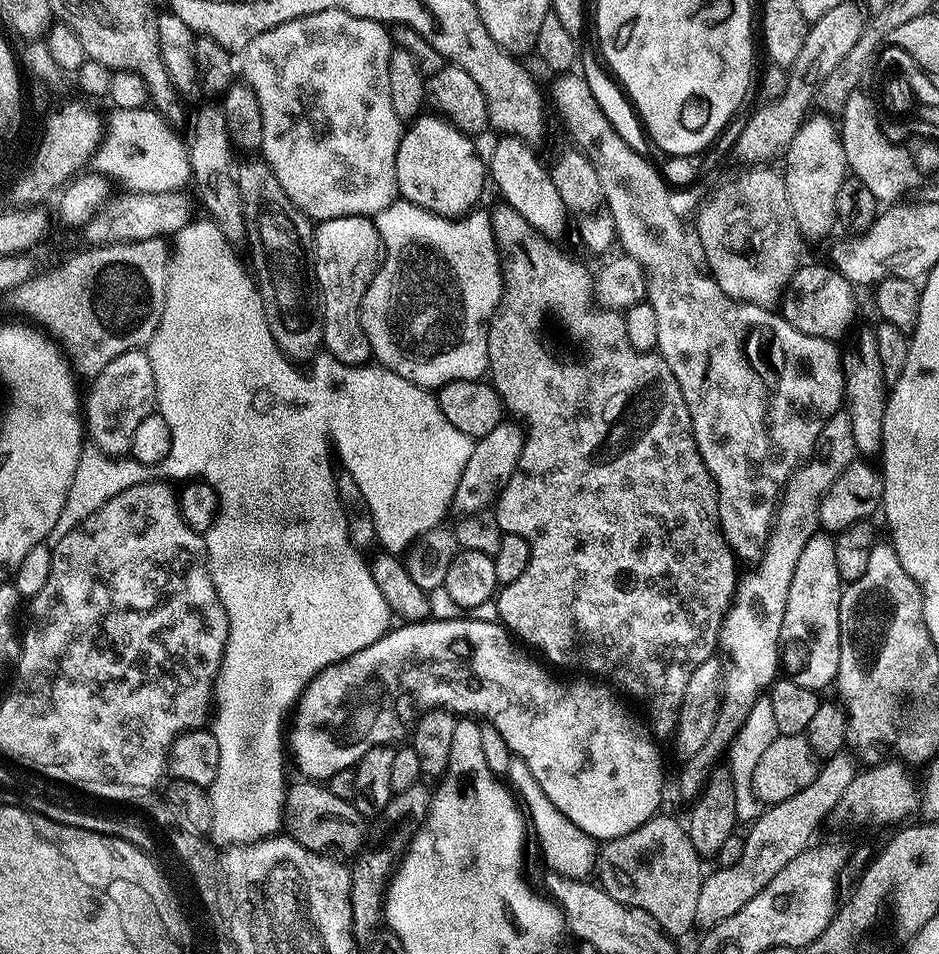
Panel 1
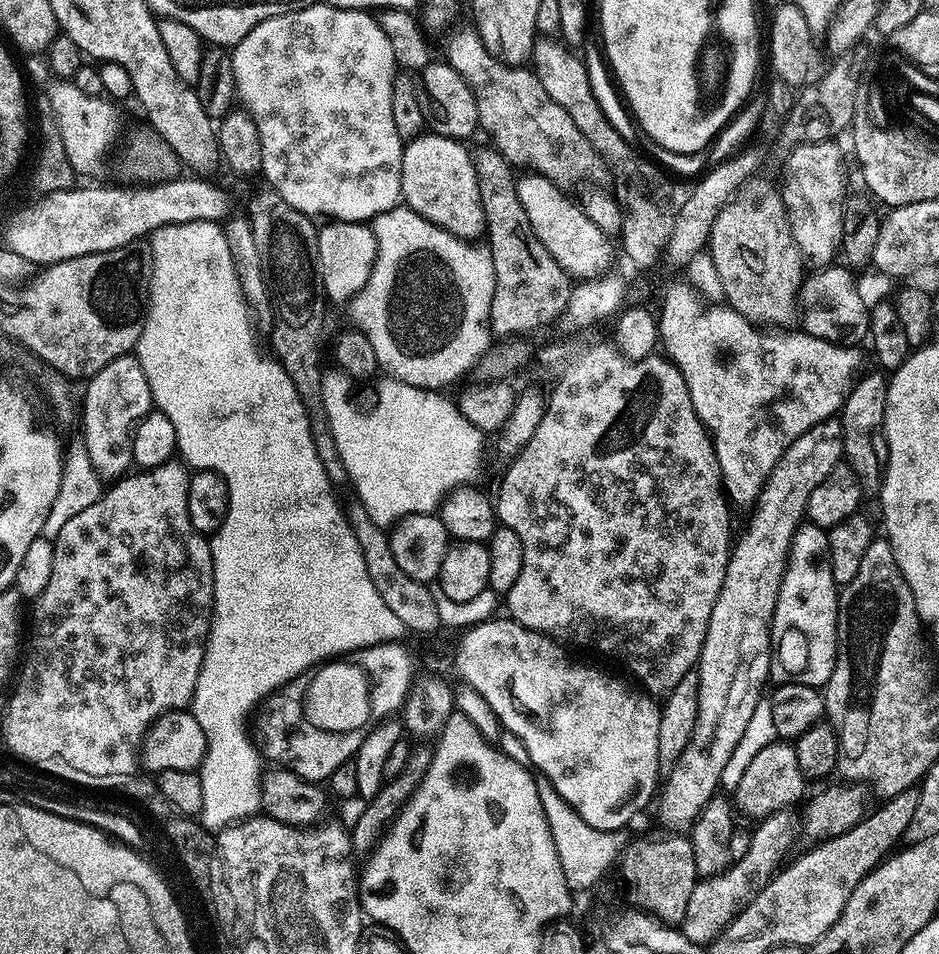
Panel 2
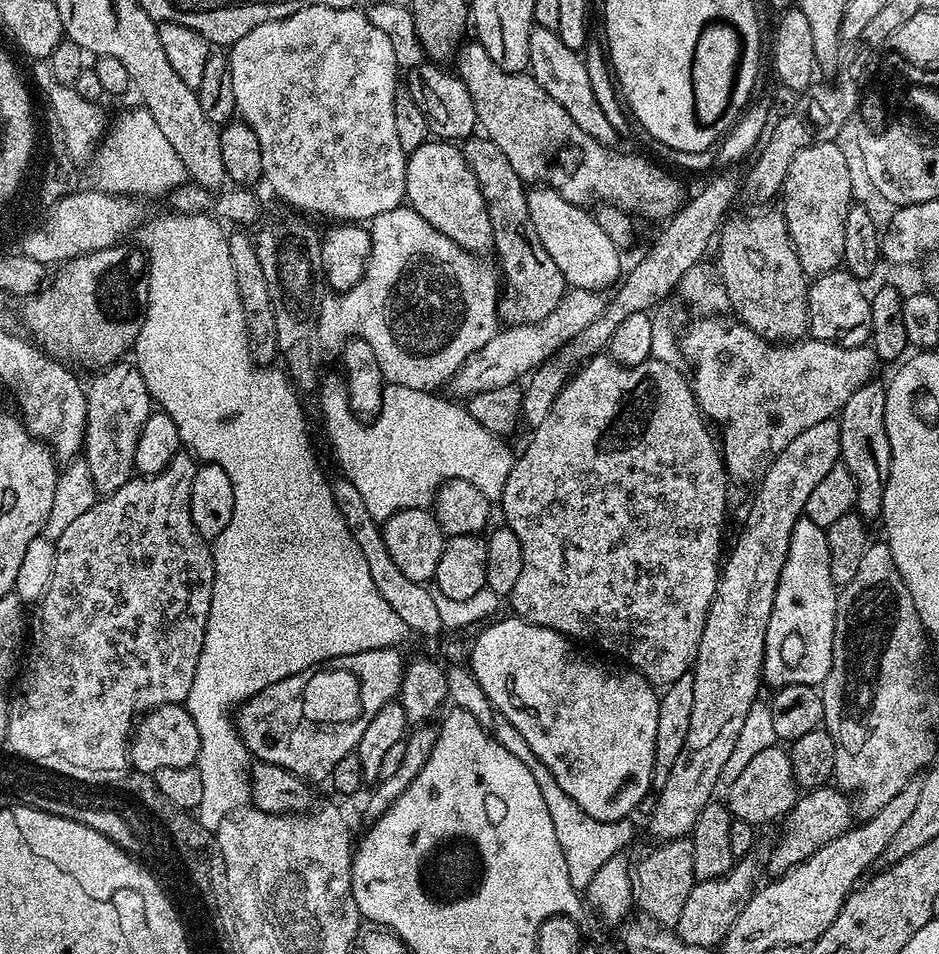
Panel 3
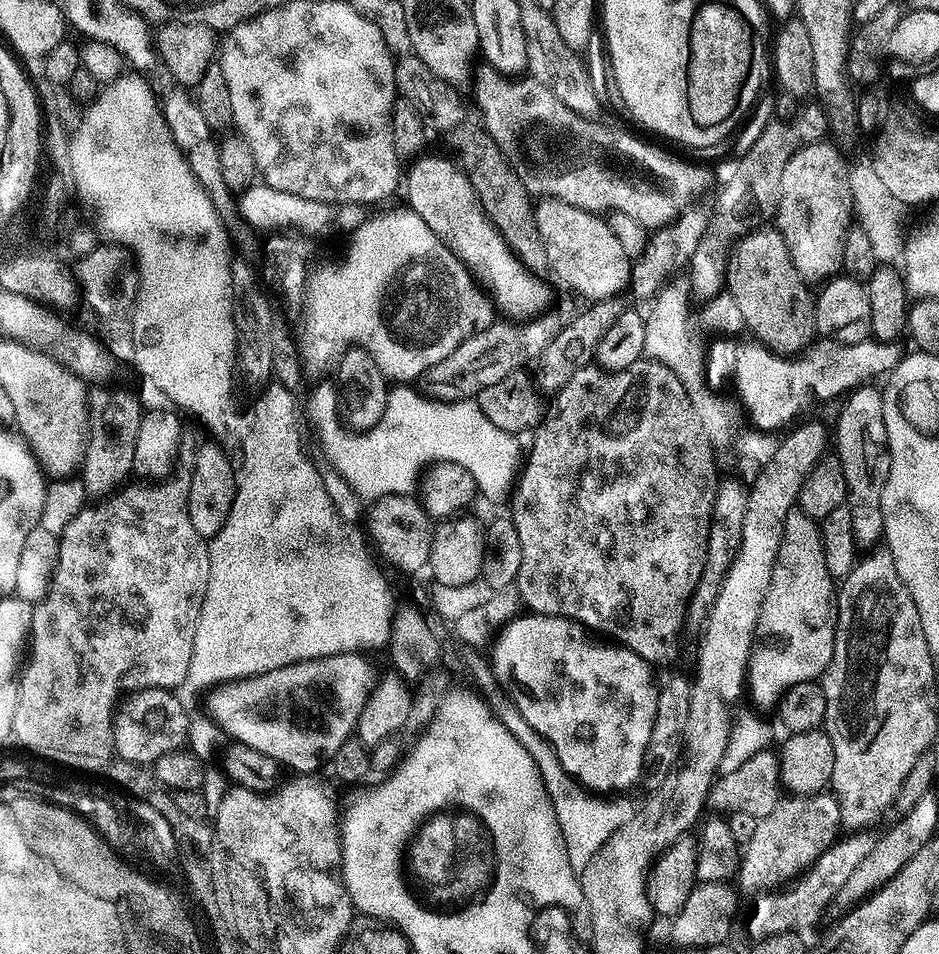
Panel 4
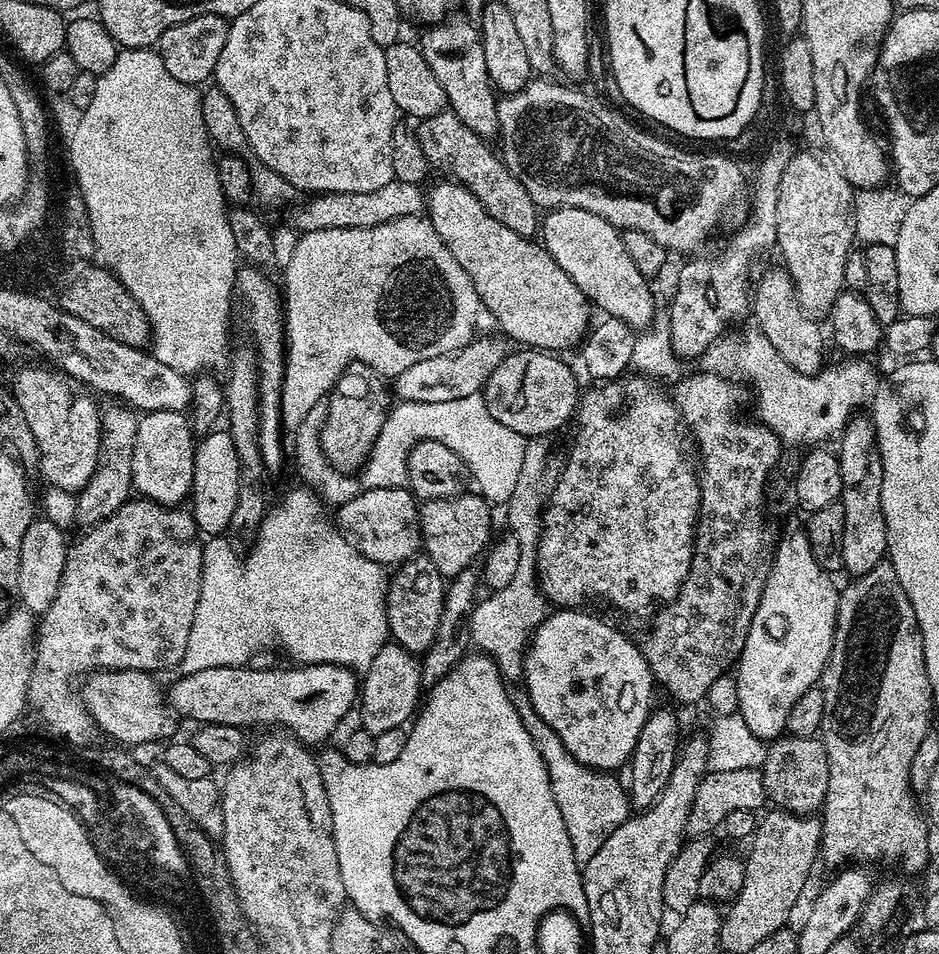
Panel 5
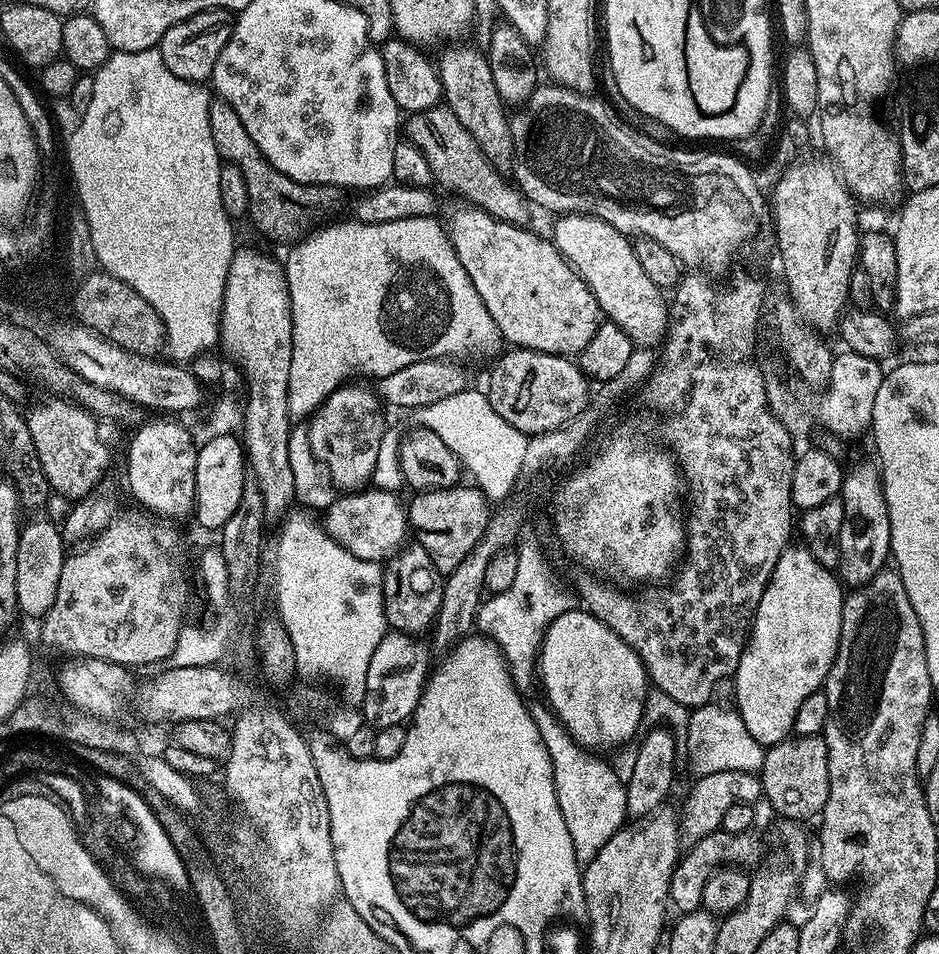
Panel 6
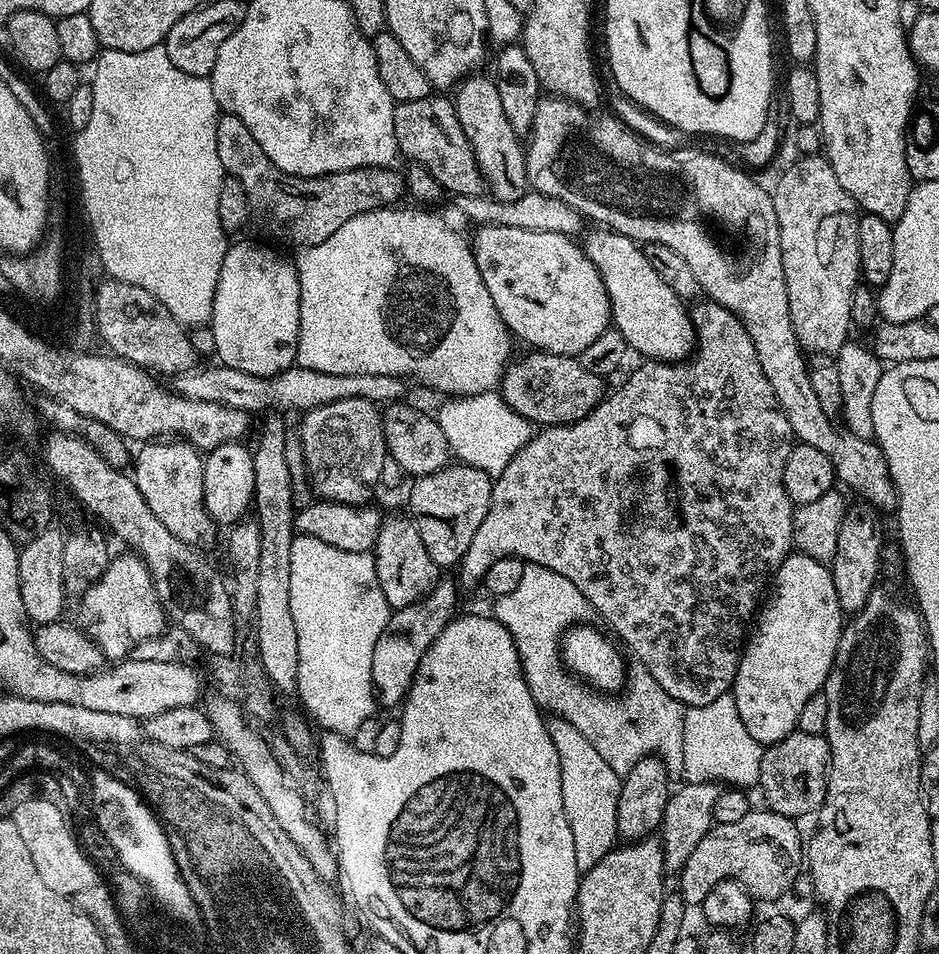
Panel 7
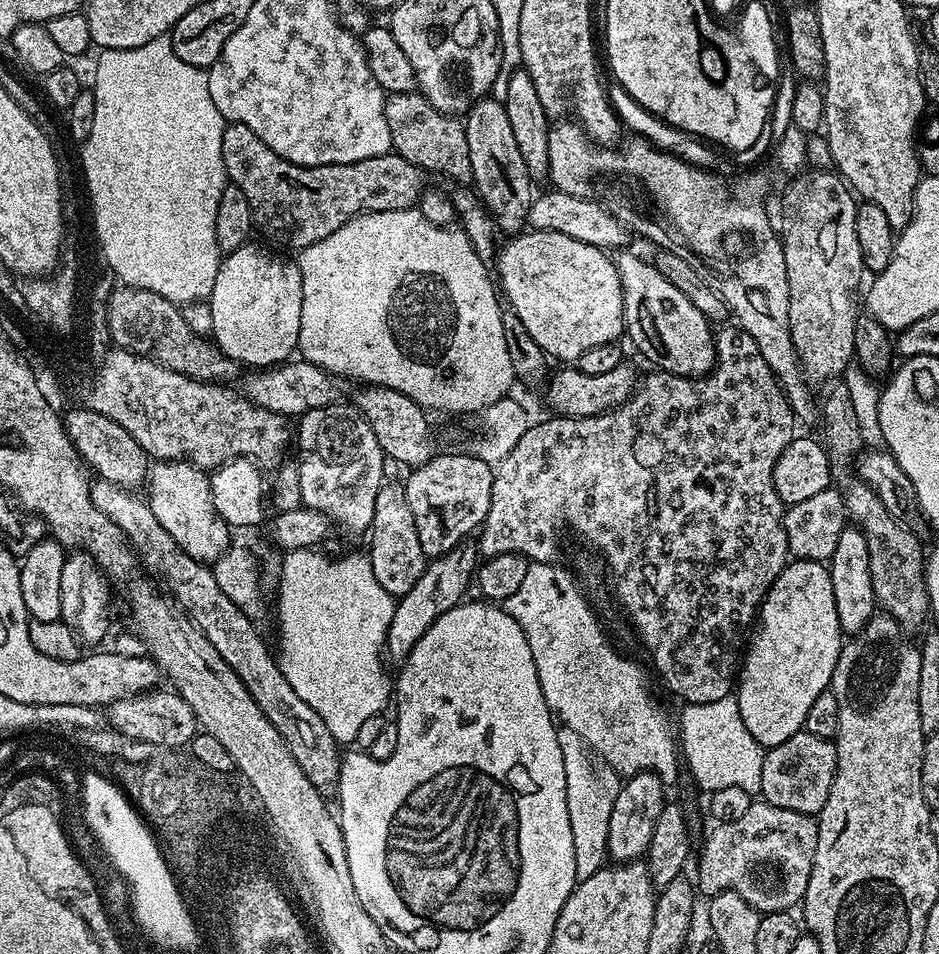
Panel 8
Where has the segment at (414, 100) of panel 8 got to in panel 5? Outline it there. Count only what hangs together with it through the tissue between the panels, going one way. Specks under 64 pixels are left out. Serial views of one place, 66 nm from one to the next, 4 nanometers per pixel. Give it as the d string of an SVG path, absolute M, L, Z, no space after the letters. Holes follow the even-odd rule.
M445 110L434 114L430 118L419 121L414 131L418 142L422 145L422 154L426 154L429 165L436 168L447 179L462 185L502 226L510 226L514 234L529 238L537 235L542 224L542 216L538 206L530 198L526 186L518 182L516 175L505 166L503 159L492 150L485 137L474 134L462 118L458 118L451 110ZM537 212L537 213L536 213ZM536 232L536 233L535 233Z

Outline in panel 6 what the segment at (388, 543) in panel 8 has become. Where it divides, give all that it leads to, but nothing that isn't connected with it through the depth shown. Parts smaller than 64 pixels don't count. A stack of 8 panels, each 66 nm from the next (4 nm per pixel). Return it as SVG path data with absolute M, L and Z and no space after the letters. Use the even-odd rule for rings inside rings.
M405 543L383 565L382 571L384 573L384 617L387 619L392 616L393 629L400 624L395 631L405 632L408 628L417 628L420 633L423 633L420 624L431 625L442 606L445 582L445 577L434 566L434 562L430 562L430 554L426 554L426 550L418 543Z

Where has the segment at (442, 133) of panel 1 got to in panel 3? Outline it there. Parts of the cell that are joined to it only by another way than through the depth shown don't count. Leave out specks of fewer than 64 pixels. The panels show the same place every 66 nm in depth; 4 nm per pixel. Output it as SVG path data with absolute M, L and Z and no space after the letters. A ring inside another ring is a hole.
M429 142L418 146L408 157L404 195L407 203L434 230L446 234L460 248L467 252L481 254L493 247L490 214L482 198L482 190L464 161L464 153L452 142Z

